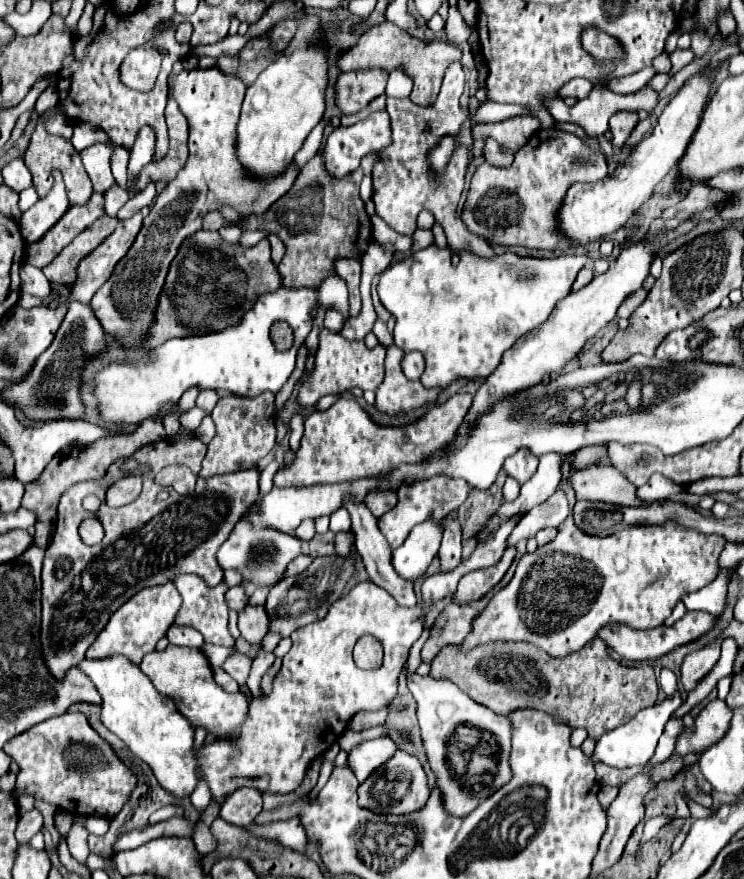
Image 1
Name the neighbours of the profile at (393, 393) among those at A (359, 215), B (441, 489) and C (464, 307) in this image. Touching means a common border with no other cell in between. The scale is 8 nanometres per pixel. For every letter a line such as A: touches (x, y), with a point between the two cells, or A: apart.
A: apart
B: apart
C: touches (428, 387)

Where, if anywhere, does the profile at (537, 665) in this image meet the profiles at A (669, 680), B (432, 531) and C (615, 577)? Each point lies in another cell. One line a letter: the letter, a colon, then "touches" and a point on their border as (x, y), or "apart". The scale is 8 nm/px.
A: touches (657, 682)
B: apart
C: touches (530, 643)

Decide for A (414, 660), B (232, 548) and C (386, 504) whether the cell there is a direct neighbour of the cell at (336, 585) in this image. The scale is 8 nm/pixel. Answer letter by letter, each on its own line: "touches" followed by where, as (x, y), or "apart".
A: apart
B: touches (276, 583)
C: apart

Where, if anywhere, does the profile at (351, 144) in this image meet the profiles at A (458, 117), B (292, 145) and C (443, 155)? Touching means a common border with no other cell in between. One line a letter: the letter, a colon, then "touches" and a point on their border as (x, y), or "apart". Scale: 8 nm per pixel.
A: touches (391, 131)
B: apart
C: apart

